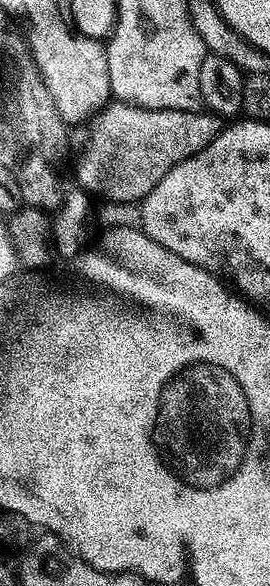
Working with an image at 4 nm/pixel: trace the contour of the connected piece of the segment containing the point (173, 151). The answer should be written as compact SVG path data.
M111 101L102 107L93 118L85 123L86 143L78 154L78 163L74 174L78 177L77 185L95 199L107 198L110 202L141 203L143 198L184 160L196 156L212 140L216 140L220 122L215 115L197 110L149 110L143 106L133 106L131 102Z

